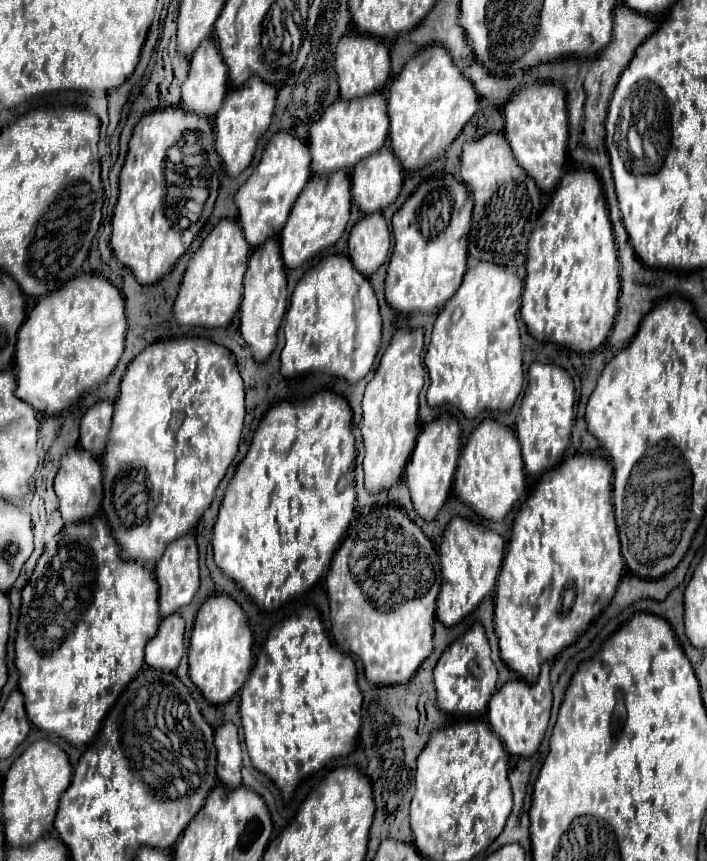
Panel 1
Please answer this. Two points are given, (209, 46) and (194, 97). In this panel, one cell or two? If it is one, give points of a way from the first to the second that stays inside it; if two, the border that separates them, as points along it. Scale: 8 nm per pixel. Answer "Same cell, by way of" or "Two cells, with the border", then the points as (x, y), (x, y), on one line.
Same cell, by way of (209, 84)

